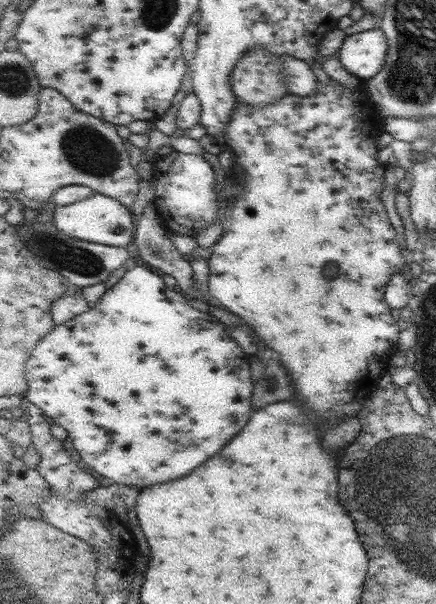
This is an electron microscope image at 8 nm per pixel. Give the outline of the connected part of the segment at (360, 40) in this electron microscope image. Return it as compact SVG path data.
M375 28L348 36L341 52L347 55L352 73L367 82L379 75L390 43L382 29Z

